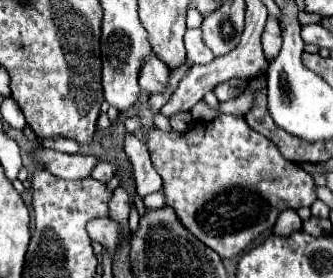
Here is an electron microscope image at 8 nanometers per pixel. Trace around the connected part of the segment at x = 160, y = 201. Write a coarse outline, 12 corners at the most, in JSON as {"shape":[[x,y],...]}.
{"shape":[[163,188],[144,197],[146,208],[165,206]]}

